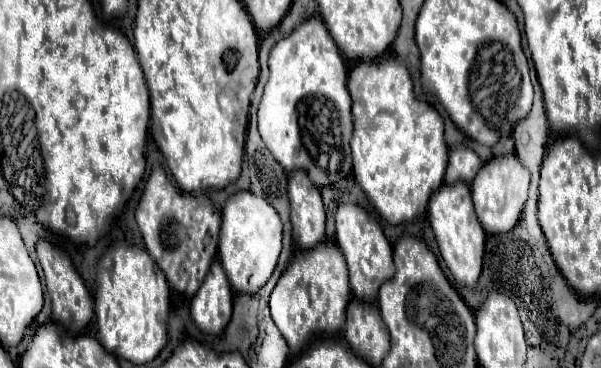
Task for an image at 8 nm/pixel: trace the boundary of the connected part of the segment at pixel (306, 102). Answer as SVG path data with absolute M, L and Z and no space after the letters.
M311 16L301 22L289 38L279 40L269 56L269 82L259 102L259 134L273 156L285 170L307 170L311 182L319 188L339 182L351 172L351 98L347 92L347 64L339 54L339 48L331 40L327 26L319 16Z

